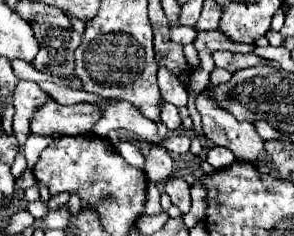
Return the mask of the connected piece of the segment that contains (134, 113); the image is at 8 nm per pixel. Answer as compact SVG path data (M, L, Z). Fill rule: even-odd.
M117 102L113 106L107 104L105 112L103 112L103 118L99 120L97 124L97 134L101 138L107 138L107 134L111 130L129 130L129 132L135 132L143 138L149 138L149 140L155 140L159 142L159 136L157 136L157 124L151 122L149 118L145 118L137 108L133 108L133 104L129 102Z

